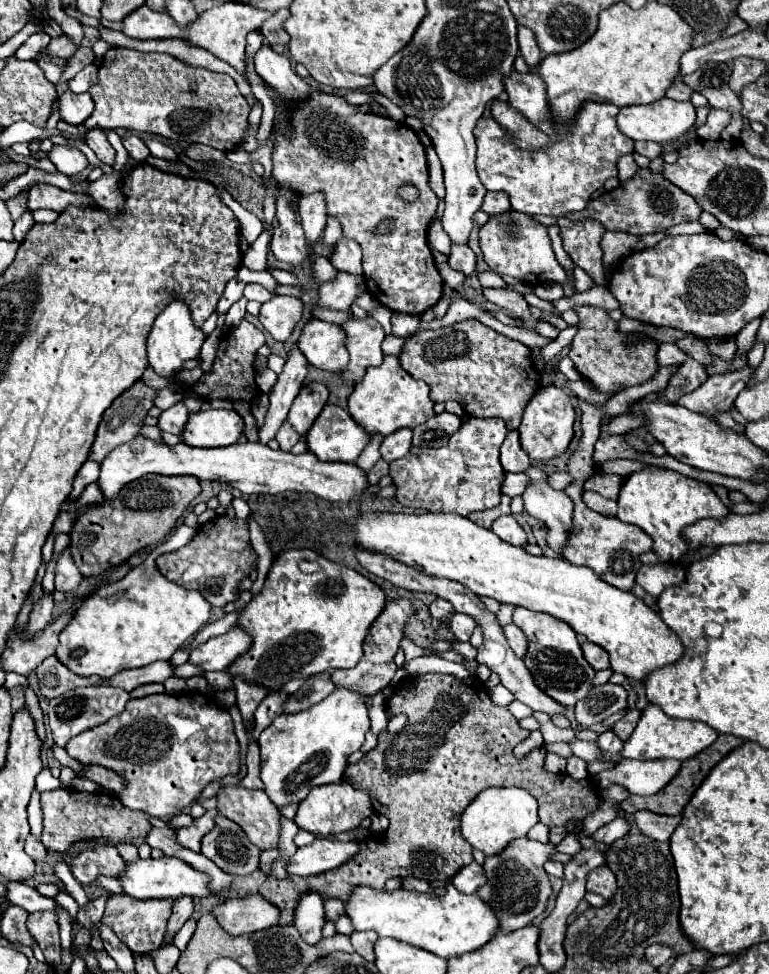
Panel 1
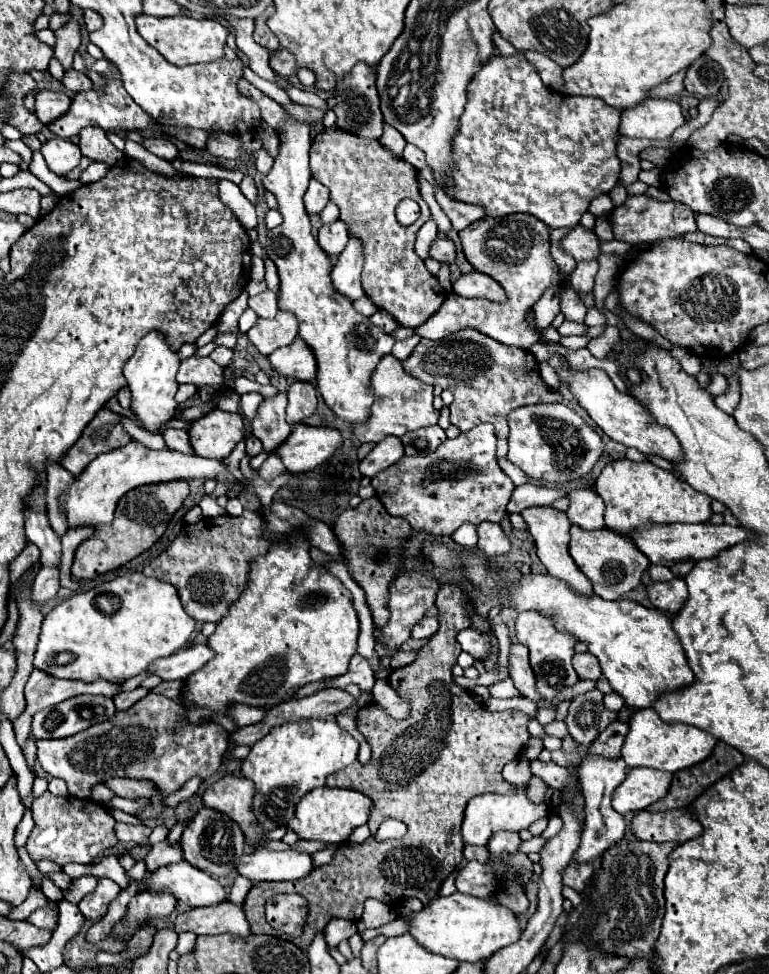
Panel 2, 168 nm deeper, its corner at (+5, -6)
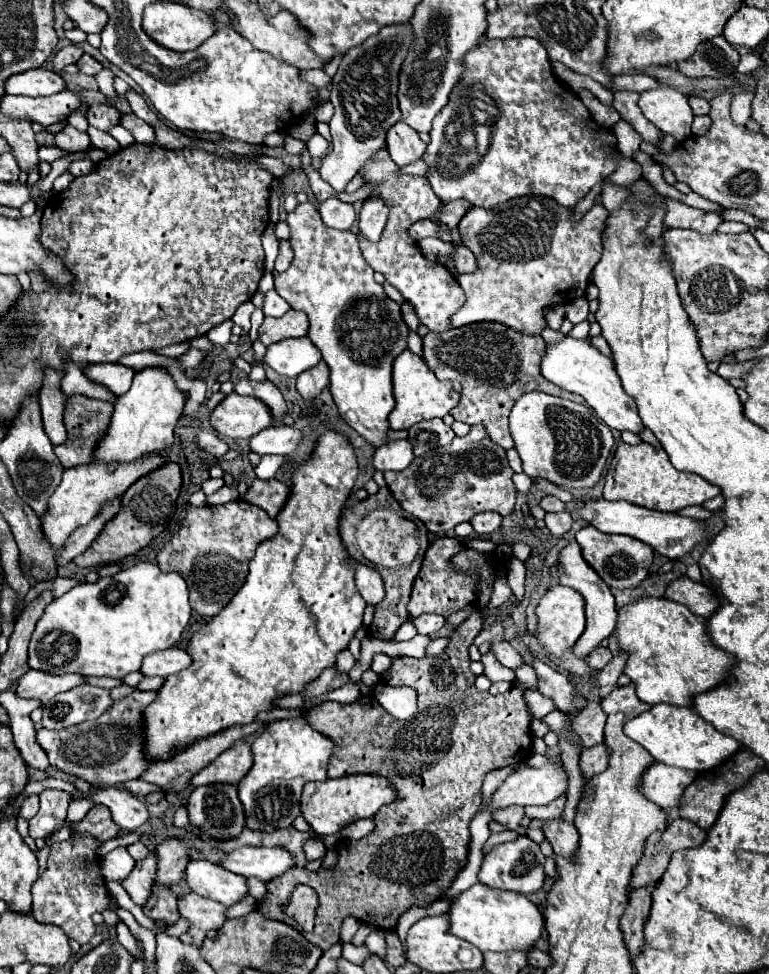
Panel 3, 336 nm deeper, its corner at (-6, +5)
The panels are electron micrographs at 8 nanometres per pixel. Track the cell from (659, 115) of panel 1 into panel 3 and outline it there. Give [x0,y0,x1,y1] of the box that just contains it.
[639,86,693,140]

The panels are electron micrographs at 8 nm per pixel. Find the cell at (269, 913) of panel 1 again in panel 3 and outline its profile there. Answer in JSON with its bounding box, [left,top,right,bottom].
[179,892,227,946]

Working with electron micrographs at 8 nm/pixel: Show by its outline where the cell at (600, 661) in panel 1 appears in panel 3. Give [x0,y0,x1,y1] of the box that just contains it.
[587,648,613,670]

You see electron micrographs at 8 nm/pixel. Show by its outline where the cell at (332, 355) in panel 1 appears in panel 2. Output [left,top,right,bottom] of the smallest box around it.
[268,339,316,381]

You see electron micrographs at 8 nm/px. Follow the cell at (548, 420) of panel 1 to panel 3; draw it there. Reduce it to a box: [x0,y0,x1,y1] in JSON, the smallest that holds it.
[509,392,615,490]

